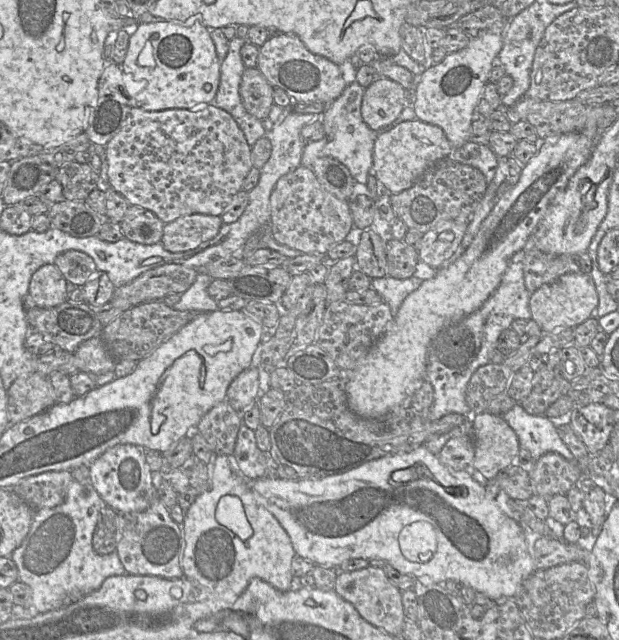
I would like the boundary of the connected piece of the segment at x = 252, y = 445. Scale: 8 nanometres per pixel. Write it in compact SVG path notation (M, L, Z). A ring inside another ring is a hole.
M243 424L238 431L232 455L245 479L255 480L268 475L270 458L258 448L254 430Z

